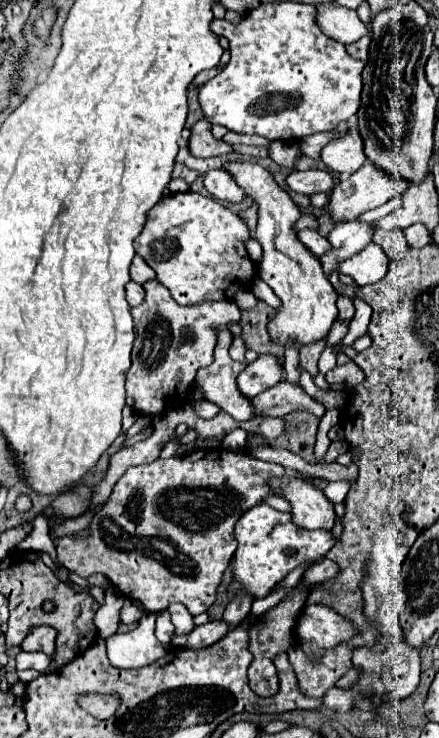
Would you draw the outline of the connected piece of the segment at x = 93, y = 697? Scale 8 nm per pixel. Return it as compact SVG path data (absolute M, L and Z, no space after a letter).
M84 693L78 695L78 707L90 713L96 719L110 719L120 707L118 695L100 695L100 693Z

